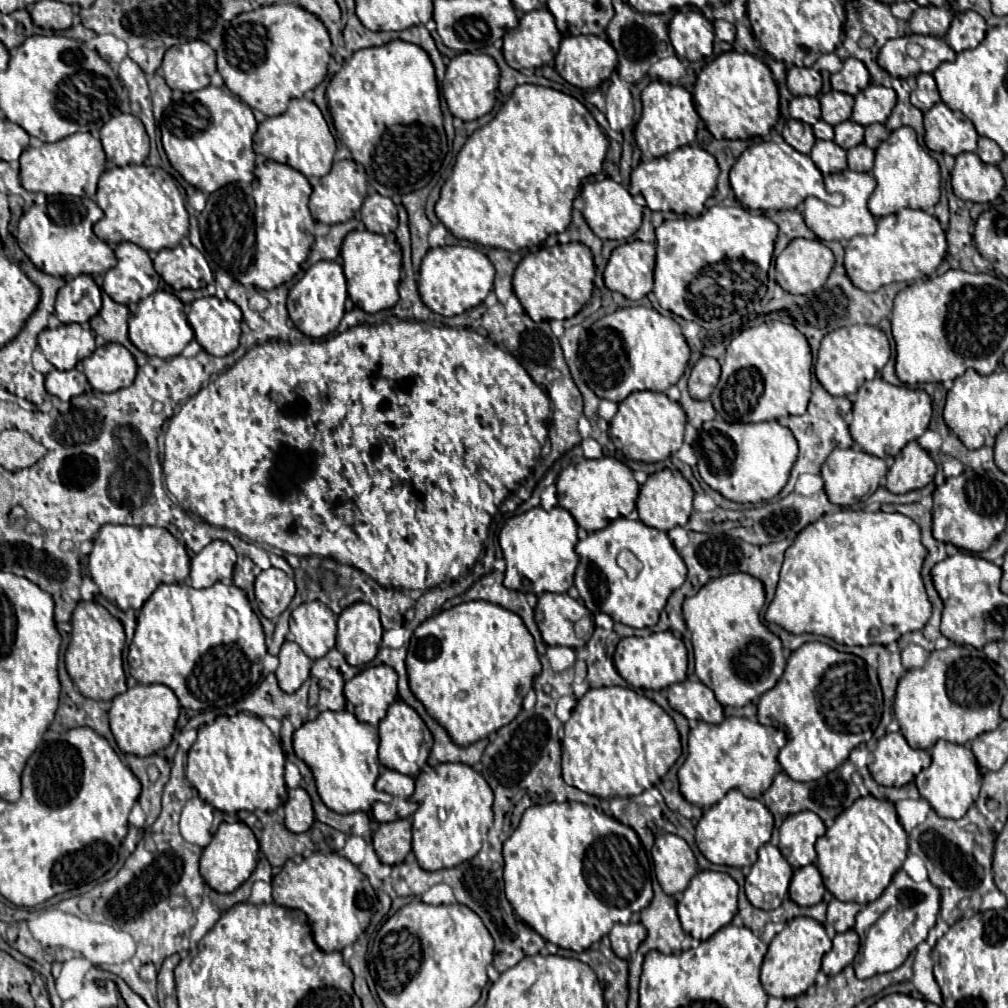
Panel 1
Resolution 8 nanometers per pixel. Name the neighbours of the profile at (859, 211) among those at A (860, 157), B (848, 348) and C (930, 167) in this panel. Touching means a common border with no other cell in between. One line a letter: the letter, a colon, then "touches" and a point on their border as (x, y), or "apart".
A: touches (858, 171)
B: apart
C: touches (870, 196)

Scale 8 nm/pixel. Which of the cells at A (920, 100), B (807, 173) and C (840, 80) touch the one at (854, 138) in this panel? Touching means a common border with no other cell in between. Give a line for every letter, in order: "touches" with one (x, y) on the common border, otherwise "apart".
A: apart
B: apart
C: apart

